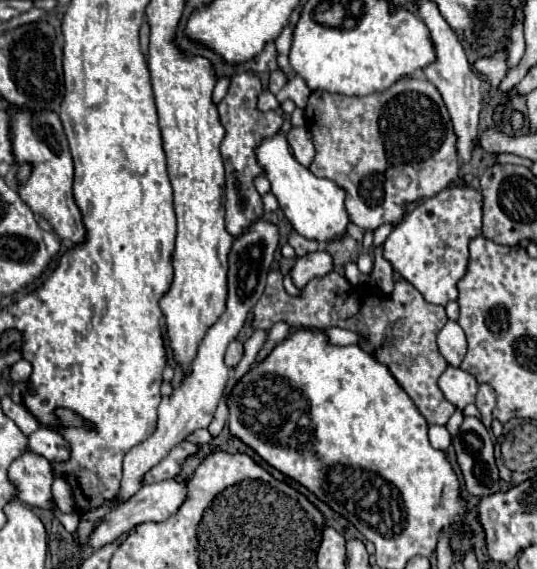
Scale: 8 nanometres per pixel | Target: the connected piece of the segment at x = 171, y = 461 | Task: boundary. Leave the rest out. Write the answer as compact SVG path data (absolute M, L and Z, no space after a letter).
M181 441L175 449L171 449L171 453L159 463L155 465L151 471L145 473L143 477L143 485L149 485L149 483L155 483L155 481L163 481L163 479L171 479L175 475L179 475L181 471L181 465L187 457L195 455L197 453L197 445L191 443L191 441Z

